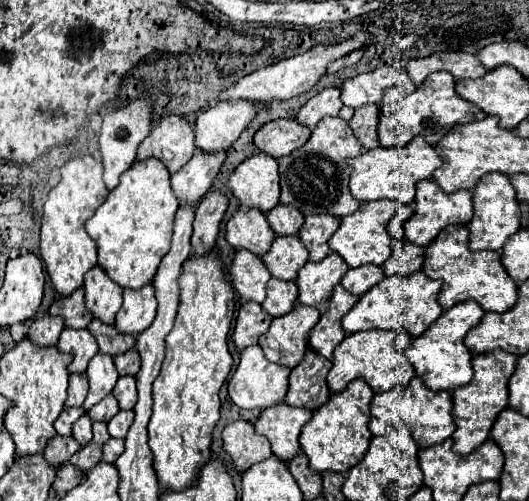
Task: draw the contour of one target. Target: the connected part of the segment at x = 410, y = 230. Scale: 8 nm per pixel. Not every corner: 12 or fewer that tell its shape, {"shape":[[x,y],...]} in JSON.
{"shape":[[419,183],[413,217],[389,221],[393,239],[427,247],[473,217],[471,191]]}

